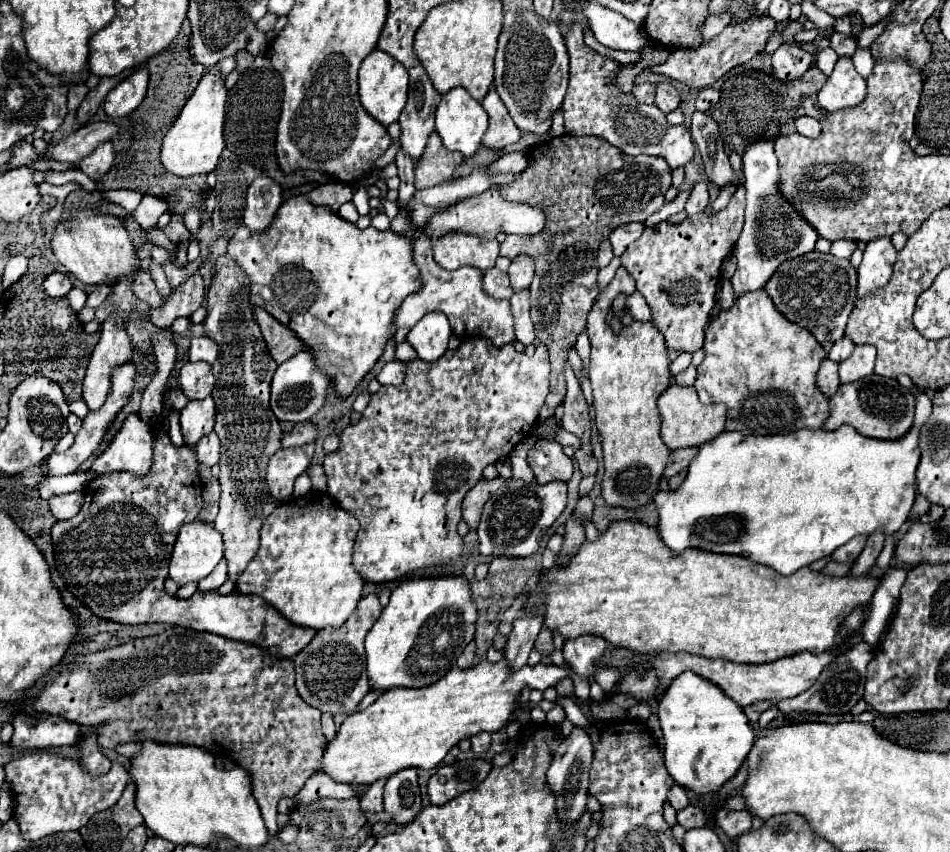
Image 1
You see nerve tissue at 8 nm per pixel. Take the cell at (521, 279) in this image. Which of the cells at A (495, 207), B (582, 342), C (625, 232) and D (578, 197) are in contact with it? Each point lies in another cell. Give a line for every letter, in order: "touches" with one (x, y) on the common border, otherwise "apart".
A: apart
B: apart
C: apart
D: touches (532, 260)

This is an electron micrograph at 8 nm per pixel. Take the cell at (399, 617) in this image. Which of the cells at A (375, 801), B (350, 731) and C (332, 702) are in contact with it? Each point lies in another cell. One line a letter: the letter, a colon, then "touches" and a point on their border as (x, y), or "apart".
A: apart
B: touches (424, 685)
C: touches (365, 649)

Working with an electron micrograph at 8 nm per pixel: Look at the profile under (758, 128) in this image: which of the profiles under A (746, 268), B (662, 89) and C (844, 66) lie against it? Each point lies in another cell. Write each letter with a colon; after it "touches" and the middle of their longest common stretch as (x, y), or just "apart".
A: touches (753, 141)
B: apart
C: touches (823, 86)

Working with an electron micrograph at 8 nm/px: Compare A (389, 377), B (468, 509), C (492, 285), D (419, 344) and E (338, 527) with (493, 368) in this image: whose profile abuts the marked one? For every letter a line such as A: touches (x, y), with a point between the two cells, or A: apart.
A: touches (403, 378)
B: touches (464, 497)
C: apart
D: touches (431, 361)
E: touches (356, 533)

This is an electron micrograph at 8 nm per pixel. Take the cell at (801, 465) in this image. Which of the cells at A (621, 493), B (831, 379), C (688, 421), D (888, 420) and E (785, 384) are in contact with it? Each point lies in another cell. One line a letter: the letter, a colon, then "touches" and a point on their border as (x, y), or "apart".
A: touches (656, 493)
B: apart
C: touches (711, 438)
D: touches (874, 437)
E: touches (772, 434)

